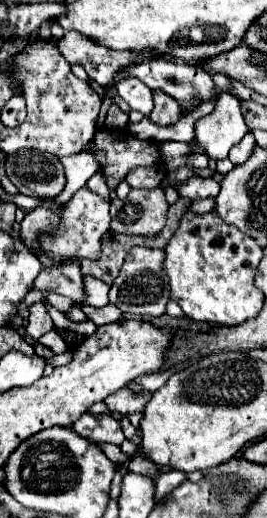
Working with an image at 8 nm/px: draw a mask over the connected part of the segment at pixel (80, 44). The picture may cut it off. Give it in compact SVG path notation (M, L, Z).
M68 31L56 43L68 63L80 63L88 77L104 89L112 87L116 83L116 75L130 67L130 63L158 59L154 51L142 51L142 55L134 55L132 51L110 51L108 47L98 47L98 43L90 43L90 39L78 35L78 31Z

